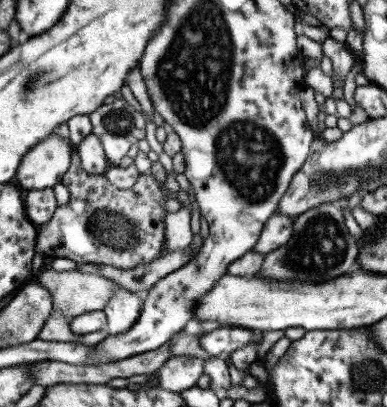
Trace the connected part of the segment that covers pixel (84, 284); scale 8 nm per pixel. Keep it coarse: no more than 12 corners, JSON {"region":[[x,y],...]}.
{"region":[[76,269],[38,273],[66,319],[103,310],[117,284]]}

